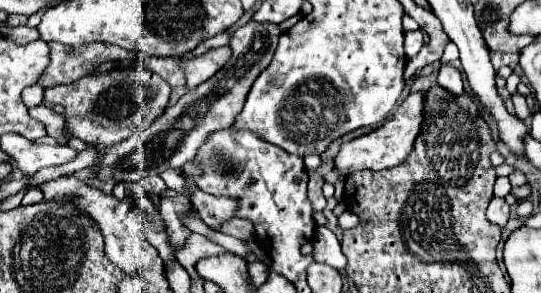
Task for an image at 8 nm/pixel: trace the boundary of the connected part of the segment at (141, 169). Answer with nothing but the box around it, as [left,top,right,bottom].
[95,20,281,182]

